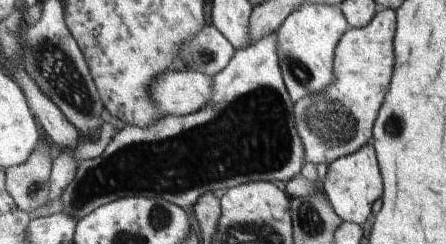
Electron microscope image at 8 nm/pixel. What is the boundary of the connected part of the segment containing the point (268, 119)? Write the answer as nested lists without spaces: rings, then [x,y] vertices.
[[[269,34],[266,38],[259,40],[256,44],[247,45],[247,47],[239,48],[235,50],[233,57],[229,60],[229,63],[219,70],[214,76],[212,76],[212,91],[214,96],[210,97],[210,100],[197,111],[187,115],[163,115],[158,119],[158,122],[153,122],[147,127],[130,126],[126,125],[121,130],[116,131],[109,141],[107,147],[101,155],[95,158],[80,161],[78,168],[76,169],[75,177],[73,181],[63,190],[60,195],[61,213],[71,216],[74,220],[79,221],[90,214],[93,210],[97,210],[100,205],[115,201],[119,198],[126,198],[129,196],[137,197],[147,196],[148,198],[161,198],[168,202],[174,203],[179,207],[191,207],[196,204],[199,198],[207,192],[215,191],[215,189],[230,189],[232,187],[246,184],[249,182],[258,181],[284,181],[287,182],[295,175],[299,175],[301,168],[306,163],[305,159],[305,145],[303,145],[301,137],[298,135],[296,129],[296,123],[294,122],[294,102],[290,98],[290,94],[286,88],[286,82],[282,78],[282,70],[279,67],[278,53],[276,52],[277,46],[276,34]]]

